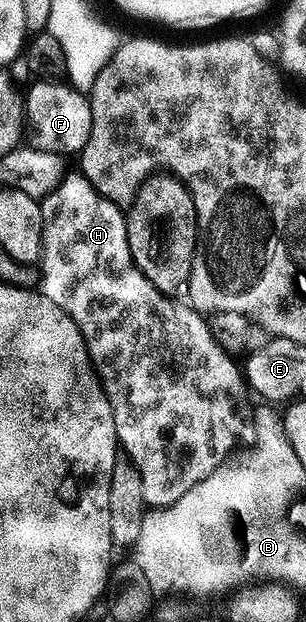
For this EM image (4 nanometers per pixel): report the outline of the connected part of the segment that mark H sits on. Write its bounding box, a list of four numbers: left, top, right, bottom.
[38,169,256,508]

